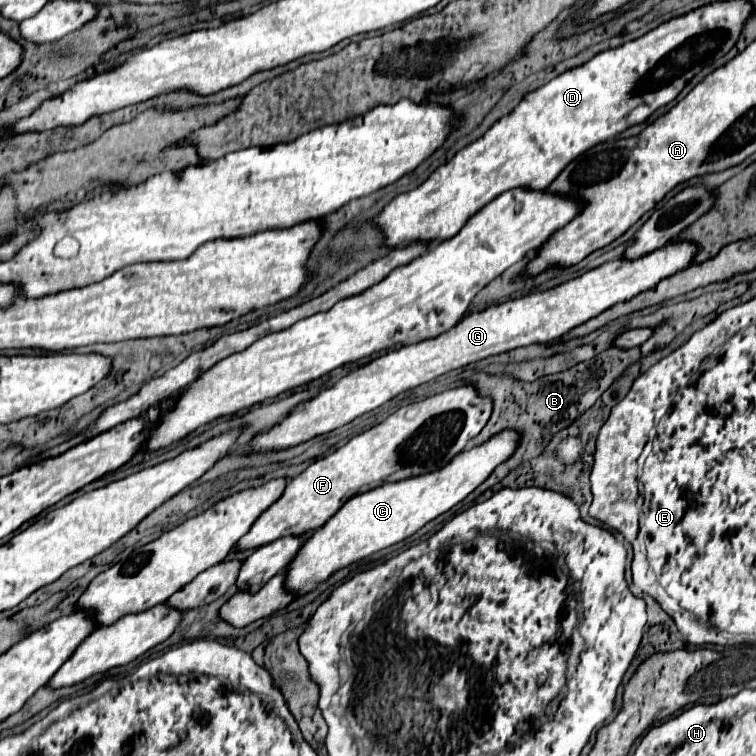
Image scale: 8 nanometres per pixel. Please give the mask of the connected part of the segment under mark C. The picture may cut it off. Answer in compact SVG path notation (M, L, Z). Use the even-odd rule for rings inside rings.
M505 429L483 445L461 451L443 469L395 483L385 483L377 489L371 489L369 493L353 497L333 515L333 521L327 521L321 529L317 529L313 537L309 537L307 543L299 549L297 557L287 567L287 589L291 589L295 595L309 593L333 571L411 537L425 523L463 501L493 473L495 467L513 457L521 445L521 437L523 435L519 431Z

